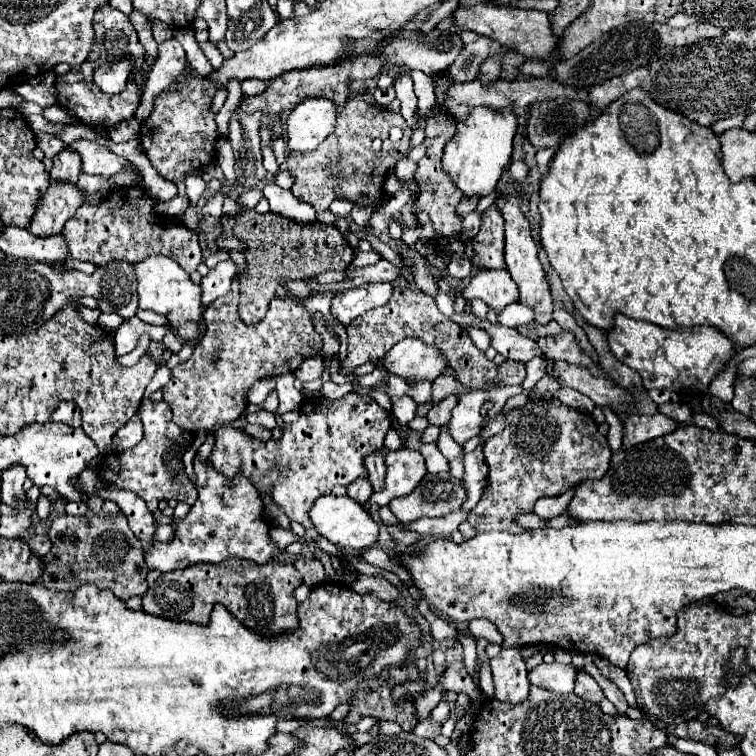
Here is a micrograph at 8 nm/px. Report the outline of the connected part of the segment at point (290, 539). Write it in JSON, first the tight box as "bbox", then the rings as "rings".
{"bbox":[272,528,304,550],"rings":[[[272,528],[272,540],[276,542],[276,546],[280,548],[280,550],[284,550],[286,546],[290,546],[290,544],[294,544],[294,542],[304,542],[302,538],[298,538],[292,530],[284,530],[284,528]]]}

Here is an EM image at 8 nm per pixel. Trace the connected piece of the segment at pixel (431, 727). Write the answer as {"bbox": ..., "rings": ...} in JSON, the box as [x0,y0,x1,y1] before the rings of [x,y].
{"bbox":[414,718,442,738],"rings":[[[426,718],[426,720],[422,720],[416,728],[414,728],[414,734],[416,736],[424,736],[424,738],[436,738],[436,736],[440,736],[440,728],[442,728],[442,724],[438,724],[438,722],[434,722],[432,718]]]}

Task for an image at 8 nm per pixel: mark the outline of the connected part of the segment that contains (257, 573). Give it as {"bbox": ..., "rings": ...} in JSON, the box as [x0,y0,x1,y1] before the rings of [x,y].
{"bbox":[142,557,302,636],"rings":[[[232,557],[220,564],[194,564],[184,570],[164,572],[142,596],[142,610],[168,620],[206,626],[214,604],[222,604],[246,628],[260,636],[274,636],[298,628],[298,600],[294,598],[294,590],[300,584],[302,576],[292,564],[270,560],[258,566]]]}

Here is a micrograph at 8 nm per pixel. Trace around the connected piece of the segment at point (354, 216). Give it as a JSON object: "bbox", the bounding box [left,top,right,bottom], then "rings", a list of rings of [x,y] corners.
{"bbox":[350,205,374,226],"rings":[[[354,205],[350,215],[353,222],[359,226],[365,226],[369,219],[371,218],[371,215],[374,211],[374,209],[369,207],[360,207],[358,205]]]}

